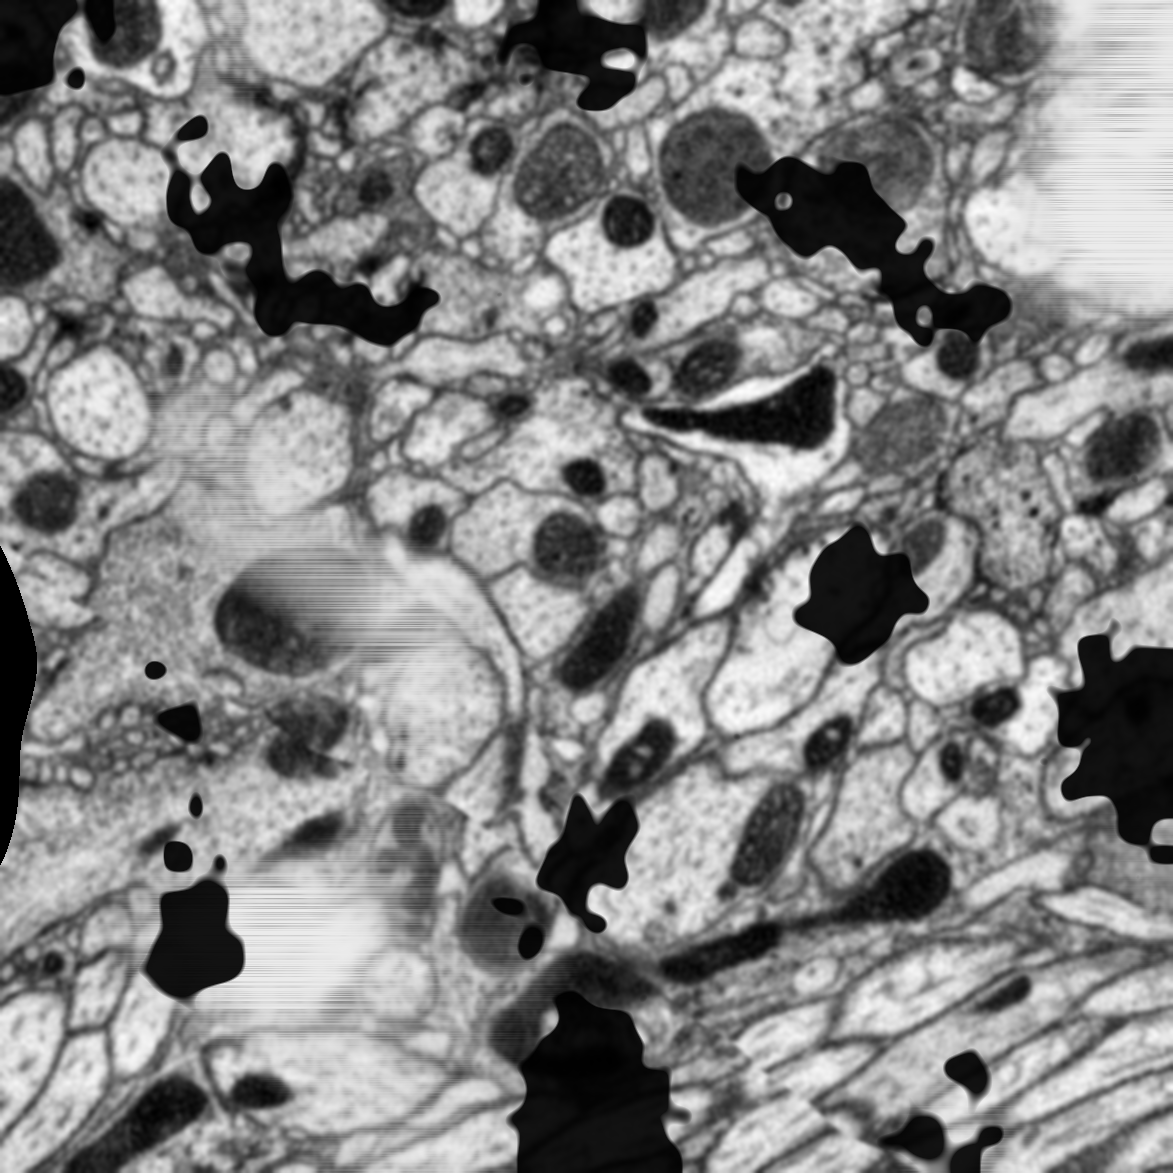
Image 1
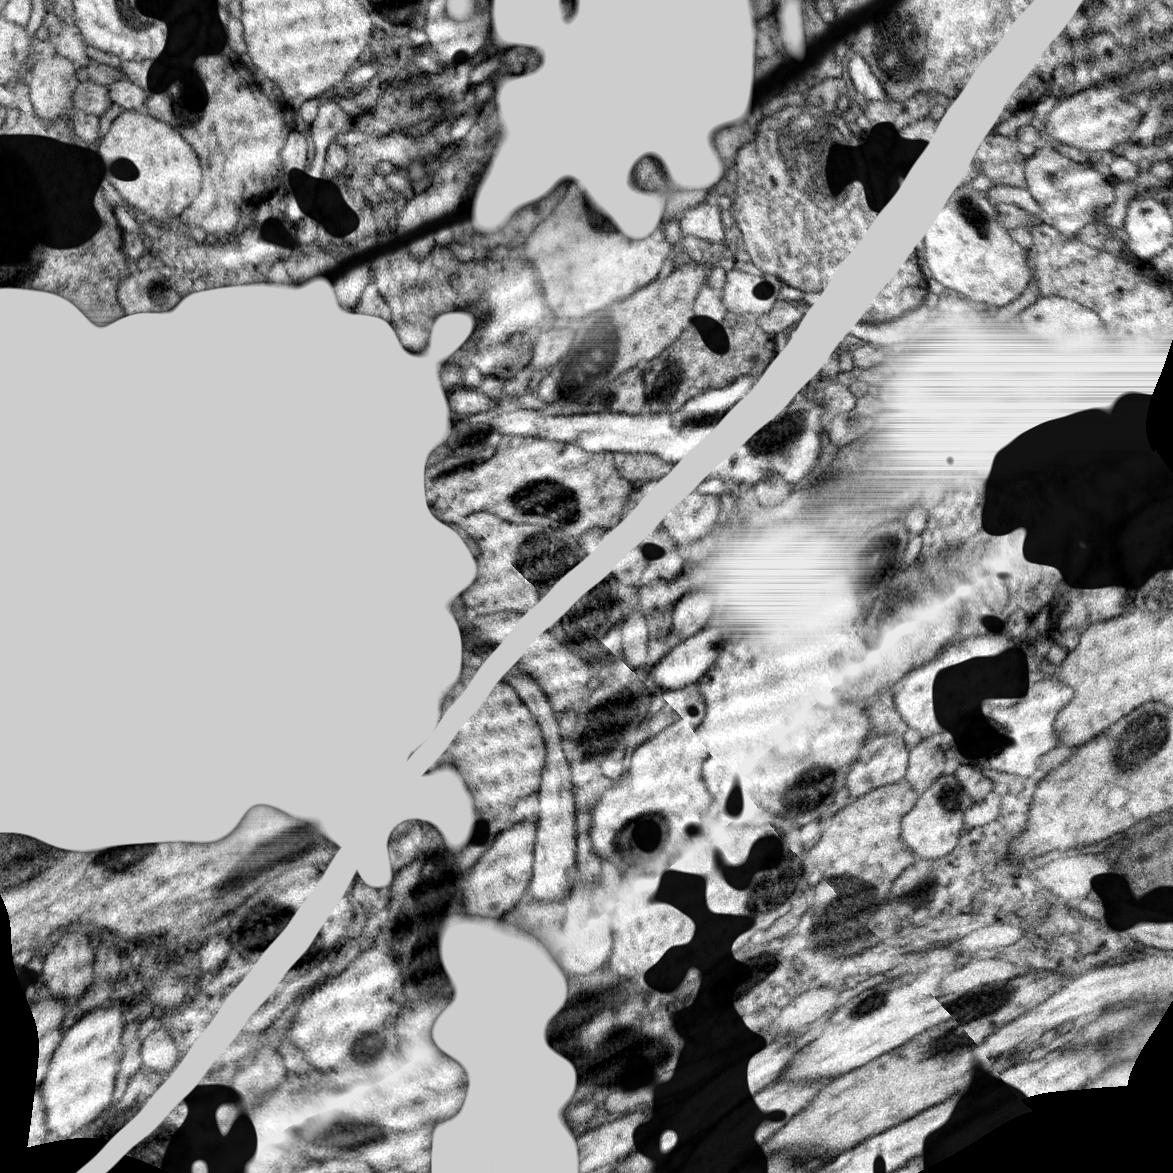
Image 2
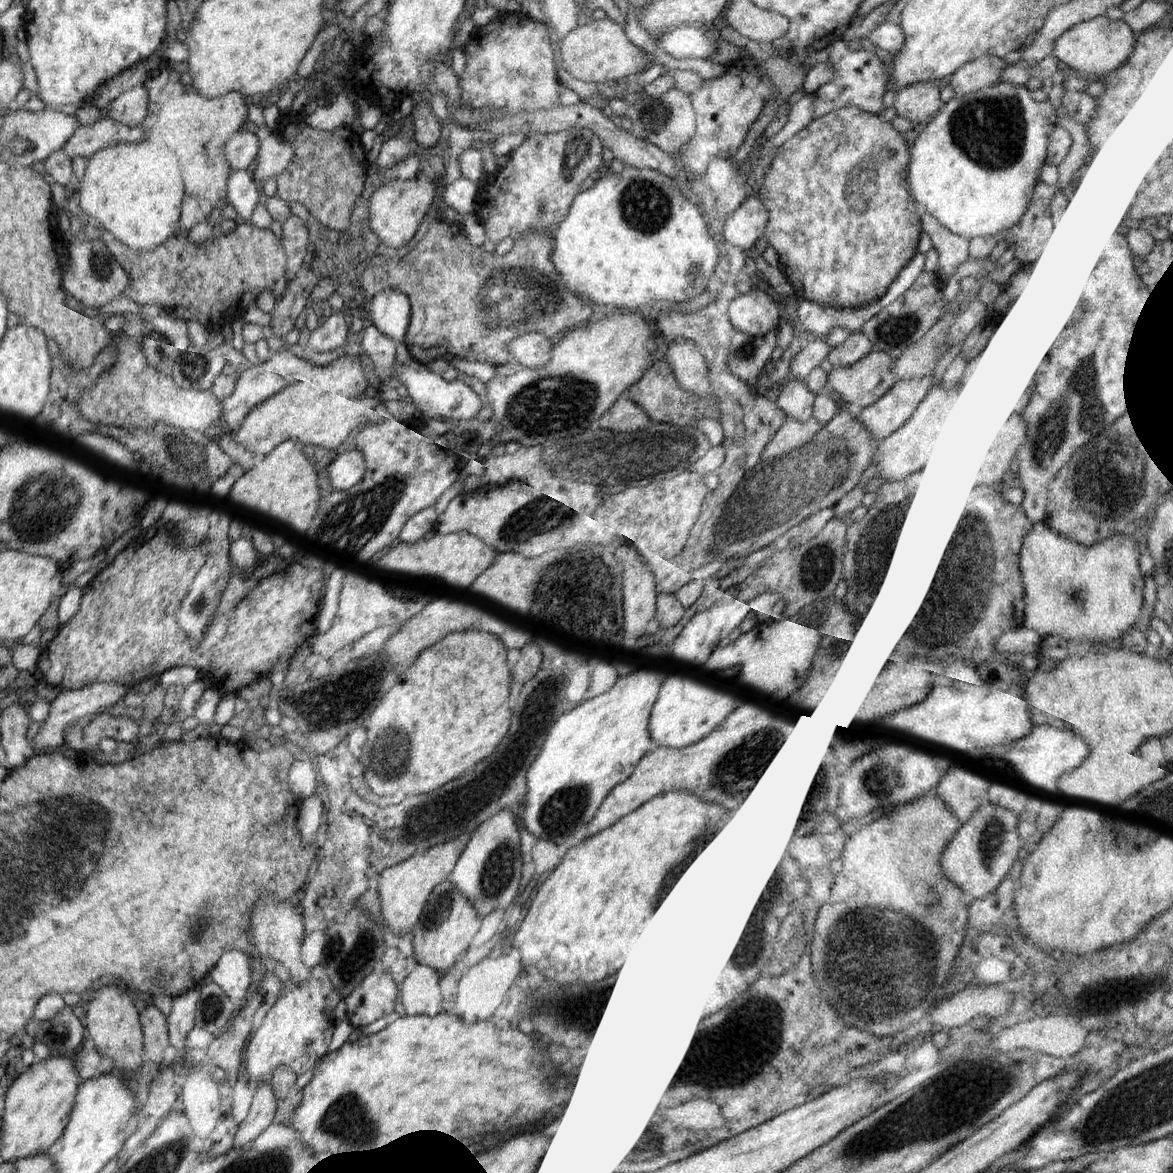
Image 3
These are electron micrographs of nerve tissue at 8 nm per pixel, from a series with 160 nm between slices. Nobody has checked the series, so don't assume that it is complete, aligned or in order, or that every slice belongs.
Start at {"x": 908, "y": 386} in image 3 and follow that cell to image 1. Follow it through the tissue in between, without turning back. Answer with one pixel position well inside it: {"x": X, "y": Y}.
{"x": 988, "y": 402}

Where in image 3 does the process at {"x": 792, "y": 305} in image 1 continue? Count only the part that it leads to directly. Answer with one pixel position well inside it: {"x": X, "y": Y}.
{"x": 754, "y": 312}

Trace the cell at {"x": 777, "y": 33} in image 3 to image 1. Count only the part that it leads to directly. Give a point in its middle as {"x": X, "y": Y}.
{"x": 756, "y": 39}

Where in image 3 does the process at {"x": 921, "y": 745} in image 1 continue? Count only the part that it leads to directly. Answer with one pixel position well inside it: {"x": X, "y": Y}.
{"x": 964, "y": 789}

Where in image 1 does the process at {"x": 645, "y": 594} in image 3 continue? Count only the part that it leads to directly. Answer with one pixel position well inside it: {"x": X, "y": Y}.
{"x": 618, "y": 513}

